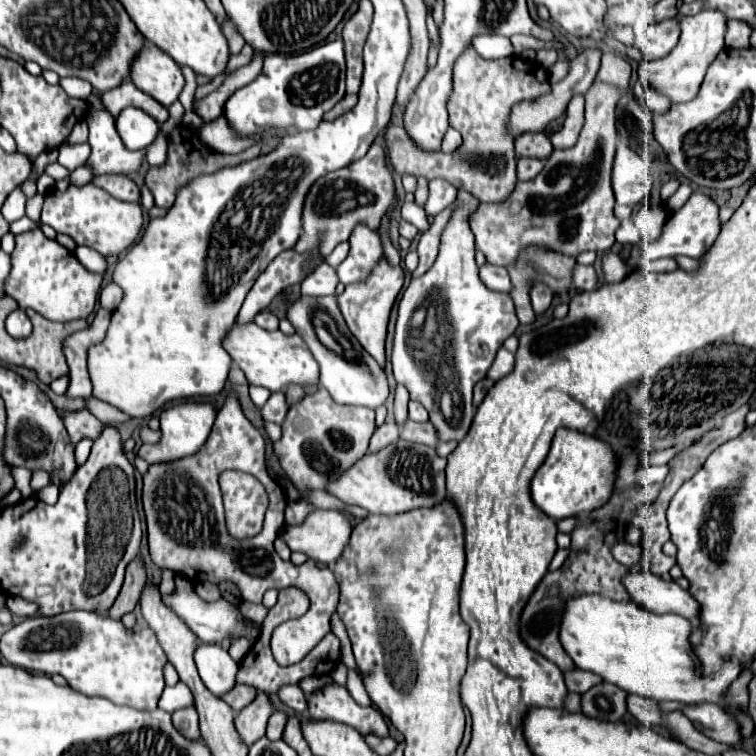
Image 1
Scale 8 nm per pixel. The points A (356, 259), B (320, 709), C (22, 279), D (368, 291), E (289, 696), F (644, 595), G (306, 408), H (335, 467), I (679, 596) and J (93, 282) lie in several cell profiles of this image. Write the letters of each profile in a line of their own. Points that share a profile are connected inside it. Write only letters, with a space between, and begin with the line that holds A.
A
B
C J
D
E
F I
G H

